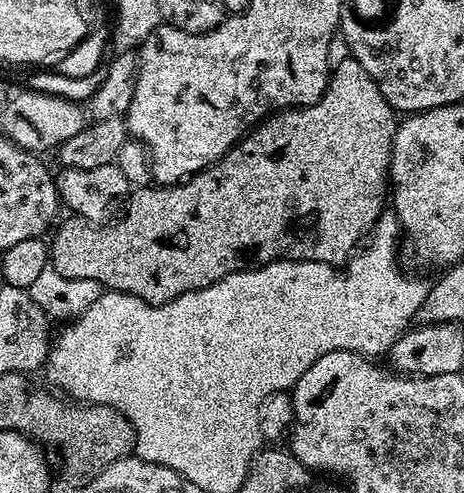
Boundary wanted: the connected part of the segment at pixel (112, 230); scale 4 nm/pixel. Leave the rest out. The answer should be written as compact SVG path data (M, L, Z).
M347 58L344 62L333 65L326 92L316 103L289 110L278 110L267 115L261 123L251 128L217 164L202 169L193 178L169 186L134 188L121 215L105 226L92 225L76 215L71 215L70 220L64 221L62 225L59 223L48 240L49 265L64 278L92 279L93 282L102 284L103 289L135 296L143 300L145 304L166 304L185 292L212 286L212 282L233 272L243 271L247 266L272 264L276 260L315 260L321 264L345 265L387 207L390 155L394 145L394 131L397 130L398 125L399 121L396 119L394 107L387 102L384 94L380 94L372 74L368 74L368 70L360 66L360 62Z

